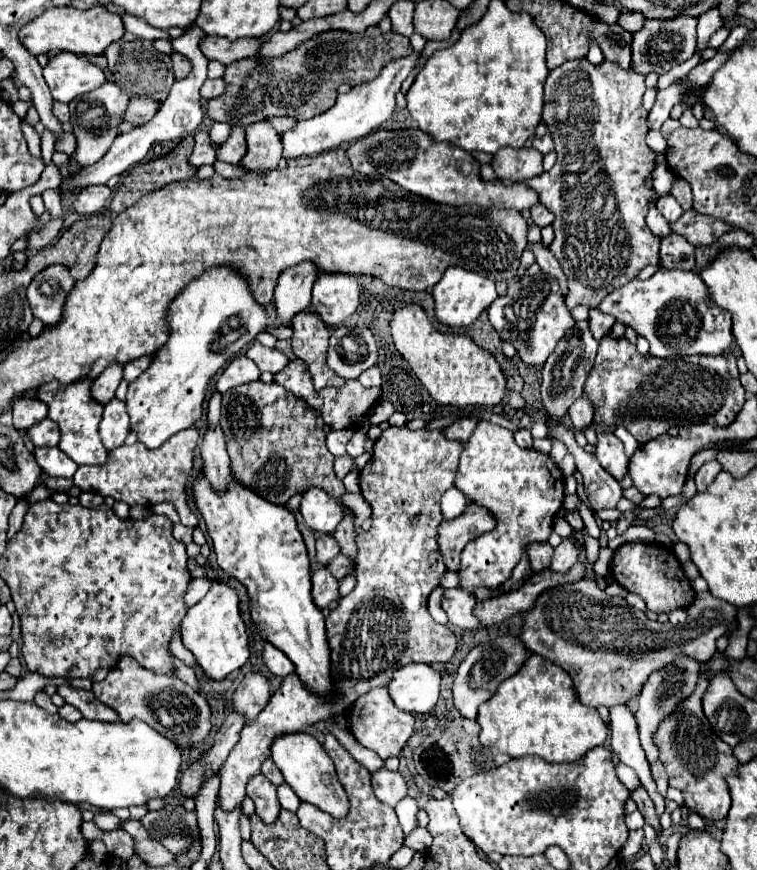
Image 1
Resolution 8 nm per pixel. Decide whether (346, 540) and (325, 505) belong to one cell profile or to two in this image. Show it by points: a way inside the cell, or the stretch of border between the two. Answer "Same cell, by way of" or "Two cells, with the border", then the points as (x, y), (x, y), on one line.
Two cells, with the border (333, 534), (335, 532), (335, 529), (339, 526), (339, 523), (346, 517), (347, 511)

